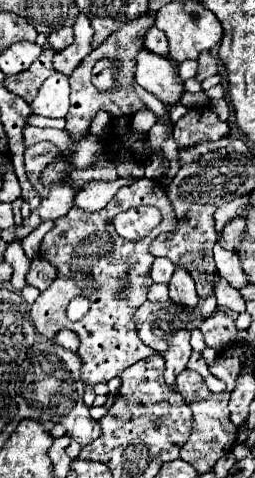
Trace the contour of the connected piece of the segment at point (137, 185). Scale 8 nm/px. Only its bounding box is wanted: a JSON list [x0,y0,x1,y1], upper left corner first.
[31,179,175,385]

